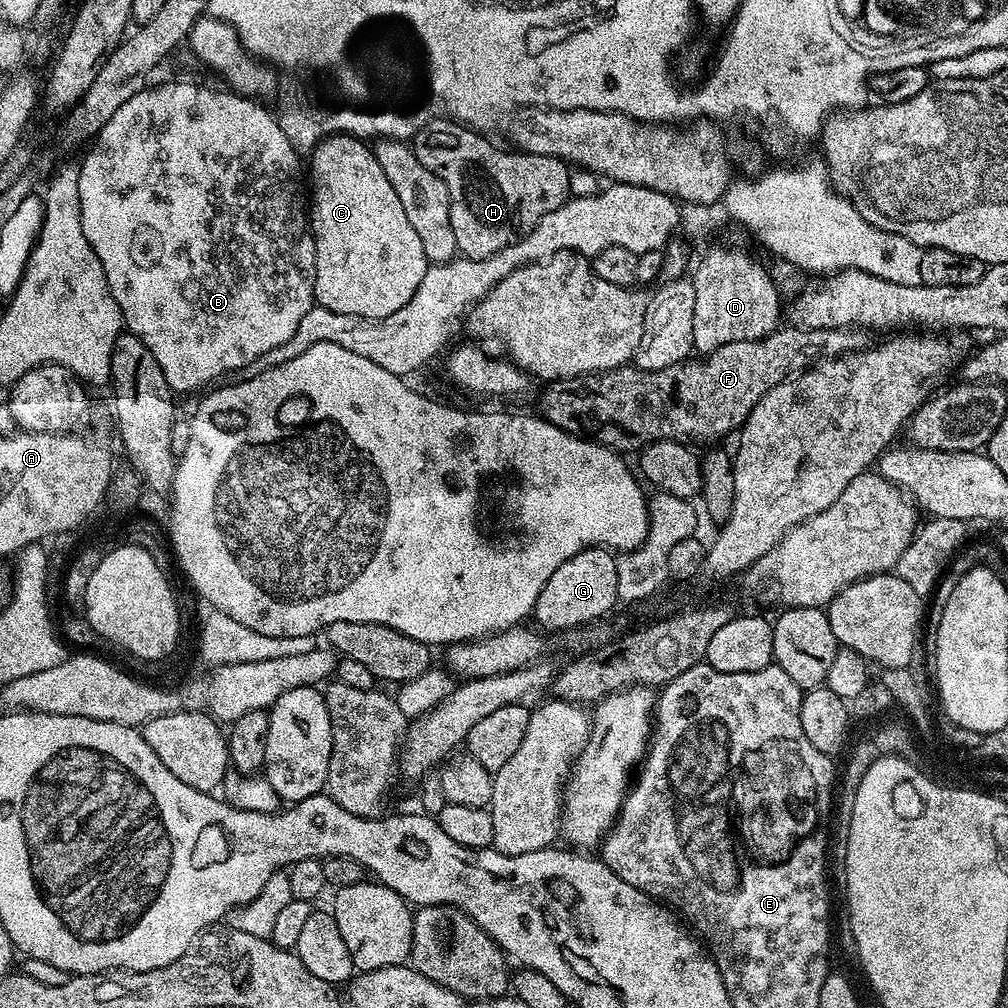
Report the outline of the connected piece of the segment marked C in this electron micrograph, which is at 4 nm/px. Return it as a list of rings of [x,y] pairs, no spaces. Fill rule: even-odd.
[[[333,134],[324,137],[310,153],[312,159],[312,184],[310,180],[310,227],[312,237],[316,239],[316,299],[315,303],[326,310],[334,310],[338,314],[358,314],[362,318],[386,318],[394,314],[394,310],[402,310],[410,298],[414,298],[414,290],[422,286],[422,278],[426,274],[429,262],[426,250],[422,250],[422,241],[414,226],[410,226],[410,218],[406,218],[406,210],[402,210],[402,202],[390,186],[390,178],[386,178],[386,170],[378,166],[378,158],[371,147],[368,148],[363,139],[347,134]]]

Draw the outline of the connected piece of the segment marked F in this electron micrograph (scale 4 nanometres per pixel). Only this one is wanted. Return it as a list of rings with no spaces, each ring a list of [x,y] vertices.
[[[781,326],[763,340],[730,342],[703,358],[689,358],[662,370],[646,370],[635,366],[612,368],[608,372],[591,372],[588,376],[575,376],[569,380],[553,380],[547,385],[540,400],[539,415],[554,426],[573,434],[583,434],[598,444],[605,444],[618,453],[635,453],[653,440],[716,440],[744,427],[754,406],[758,406],[767,392],[783,380],[807,372],[824,360],[861,351],[869,343],[869,333],[863,328],[801,328]]]

